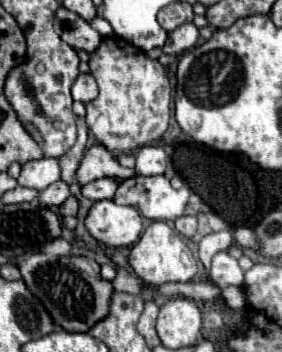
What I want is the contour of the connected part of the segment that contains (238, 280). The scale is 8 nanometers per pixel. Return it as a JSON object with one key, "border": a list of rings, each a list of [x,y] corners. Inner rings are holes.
{"border":[[[226,251],[216,253],[212,257],[212,269],[210,269],[210,279],[218,287],[228,287],[228,285],[242,285],[244,281],[244,271],[240,269],[238,261],[230,257]]]}

